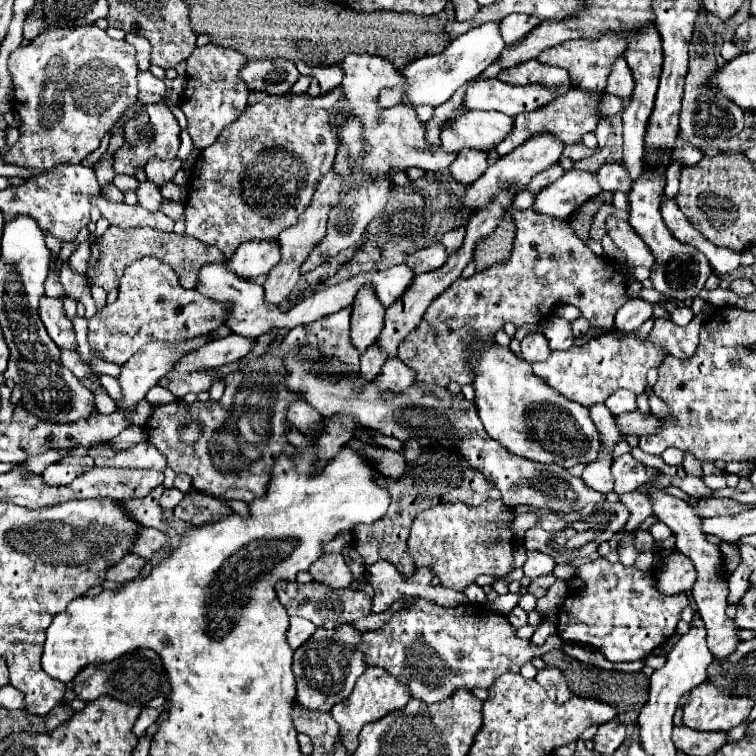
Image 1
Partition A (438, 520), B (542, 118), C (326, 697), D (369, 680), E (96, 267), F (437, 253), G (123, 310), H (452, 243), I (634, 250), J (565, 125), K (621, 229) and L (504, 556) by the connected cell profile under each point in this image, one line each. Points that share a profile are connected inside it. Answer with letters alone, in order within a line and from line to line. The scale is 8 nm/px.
A L
B J
C
D
E
F
G
H
I K

